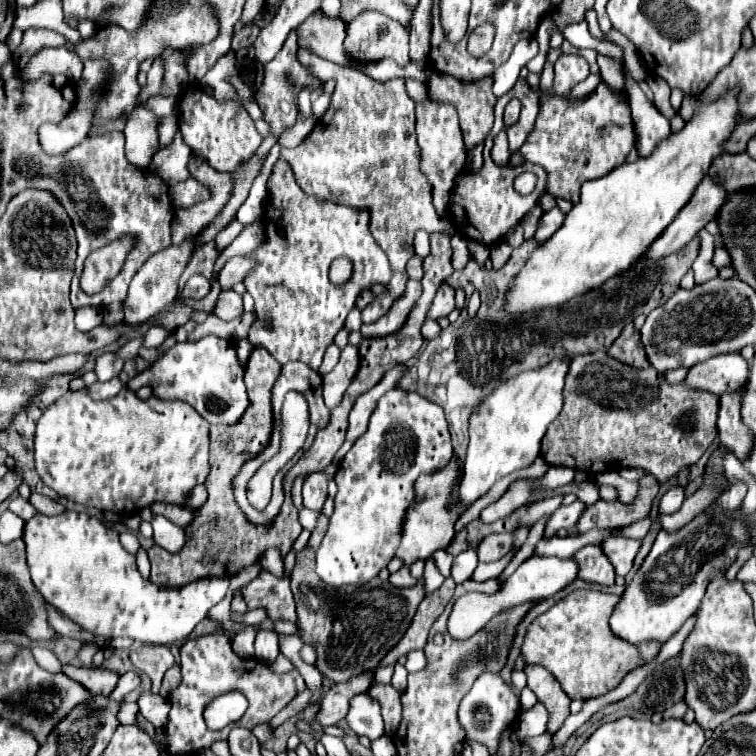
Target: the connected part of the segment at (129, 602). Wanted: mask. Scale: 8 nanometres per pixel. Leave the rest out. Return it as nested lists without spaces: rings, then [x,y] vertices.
[[[67,511],[55,517],[47,517],[37,513],[33,519],[25,523],[23,541],[27,545],[27,565],[31,571],[33,585],[43,595],[43,599],[65,613],[71,621],[81,625],[85,631],[93,635],[101,635],[107,639],[129,637],[139,643],[167,645],[175,641],[183,641],[189,637],[193,627],[207,617],[207,611],[217,605],[227,589],[229,579],[201,579],[187,583],[183,587],[167,587],[155,585],[151,579],[143,579],[137,571],[135,555],[127,553],[119,543],[119,533],[109,527],[105,521],[91,517],[87,513]]]

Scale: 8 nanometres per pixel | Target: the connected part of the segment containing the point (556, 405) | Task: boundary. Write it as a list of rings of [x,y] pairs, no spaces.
[[[555,359],[541,369],[523,371],[503,381],[481,401],[469,421],[469,449],[459,485],[459,499],[465,507],[471,507],[479,497],[483,497],[497,479],[533,465],[549,423],[563,407],[561,391],[567,369],[569,359]]]

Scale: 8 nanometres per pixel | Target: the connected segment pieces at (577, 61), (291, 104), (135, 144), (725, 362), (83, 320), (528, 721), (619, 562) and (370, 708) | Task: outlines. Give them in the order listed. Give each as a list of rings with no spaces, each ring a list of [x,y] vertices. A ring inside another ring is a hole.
[[[563,55],[555,63],[555,83],[551,93],[567,93],[575,83],[589,75],[589,65],[579,55]]]
[[[291,31],[291,35],[287,37],[287,41],[283,43],[279,55],[275,55],[273,61],[269,61],[263,69],[263,85],[257,91],[257,103],[265,113],[265,121],[271,125],[273,133],[279,135],[283,131],[283,127],[291,127],[297,119],[297,105],[295,105],[295,97],[299,95],[299,91],[309,89],[309,91],[317,91],[323,81],[319,77],[315,77],[311,73],[309,67],[305,67],[299,57],[297,57],[299,45],[297,45],[297,35],[295,31]]]
[[[141,105],[129,115],[123,133],[127,137],[125,155],[133,165],[139,165],[143,169],[149,165],[149,161],[159,145],[157,123],[159,123],[159,119]]]
[[[727,353],[697,363],[687,371],[685,385],[695,389],[707,389],[715,395],[735,391],[747,381],[749,363],[739,353]]]
[[[81,307],[75,311],[75,327],[79,331],[91,331],[103,323],[103,313],[95,307]]]
[[[537,703],[533,705],[531,709],[523,711],[515,723],[515,729],[517,729],[517,735],[519,737],[535,737],[535,735],[541,735],[545,733],[547,729],[547,709],[543,703]]]
[[[609,537],[601,543],[603,553],[611,559],[611,565],[615,567],[615,573],[625,577],[633,565],[633,559],[641,547],[641,541],[627,539],[627,537]]]
[[[361,691],[351,699],[345,721],[357,735],[367,735],[369,739],[377,739],[383,735],[381,705],[367,691]]]

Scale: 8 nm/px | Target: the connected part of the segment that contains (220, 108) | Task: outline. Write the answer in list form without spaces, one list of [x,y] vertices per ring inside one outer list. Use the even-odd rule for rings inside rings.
[[[189,85],[179,97],[179,129],[183,131],[183,141],[191,151],[217,171],[235,171],[235,167],[239,167],[239,163],[247,163],[263,143],[253,119],[239,101],[217,101],[199,85]]]

